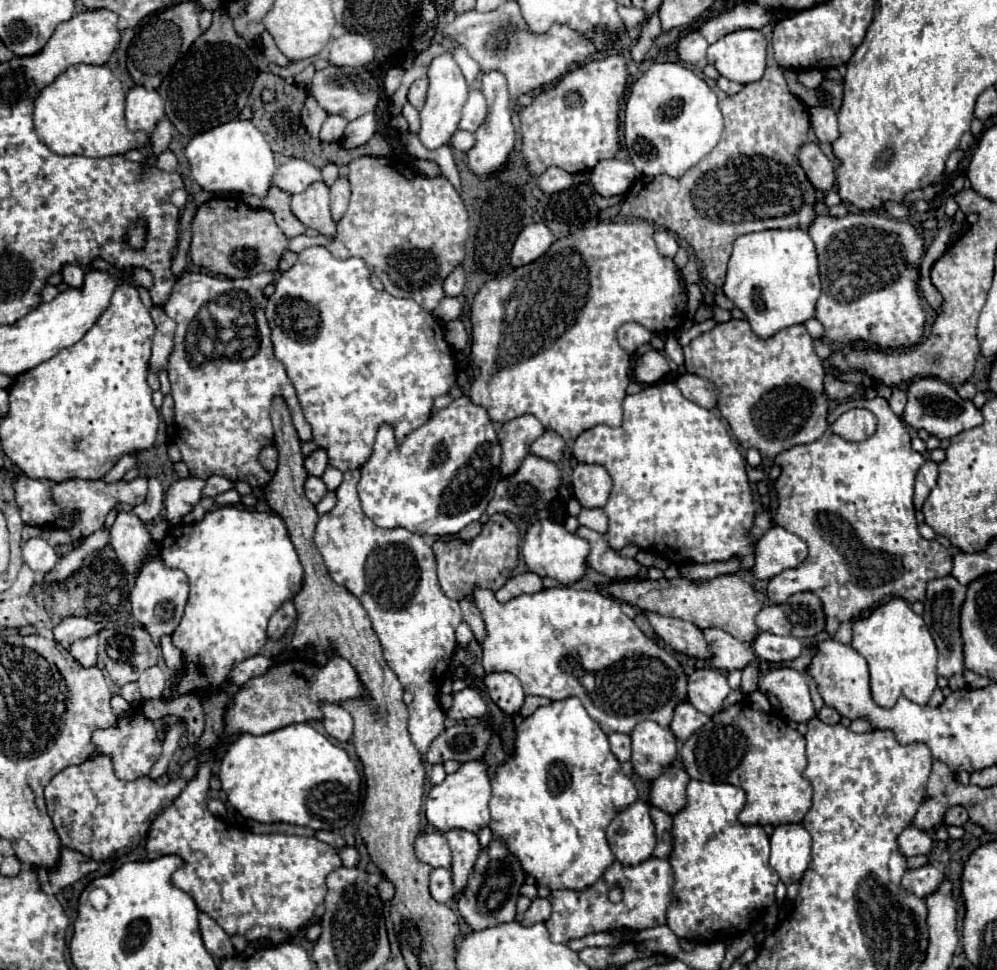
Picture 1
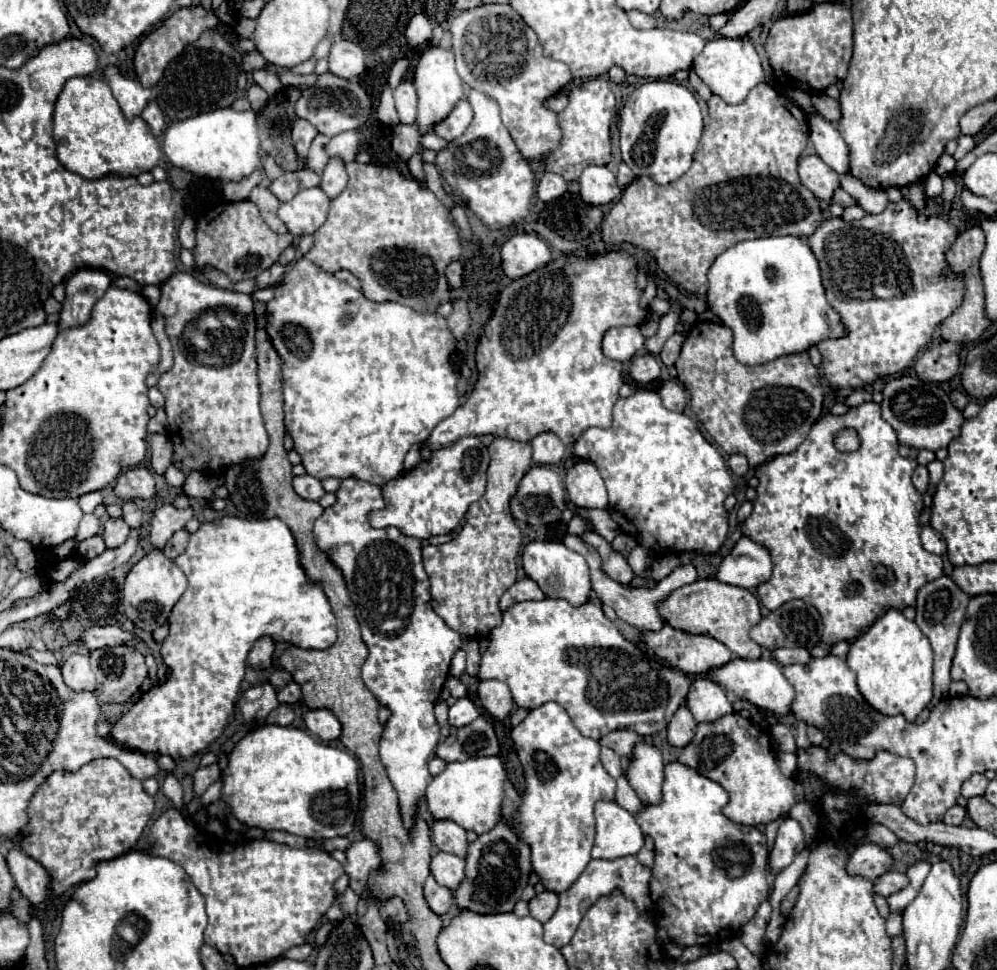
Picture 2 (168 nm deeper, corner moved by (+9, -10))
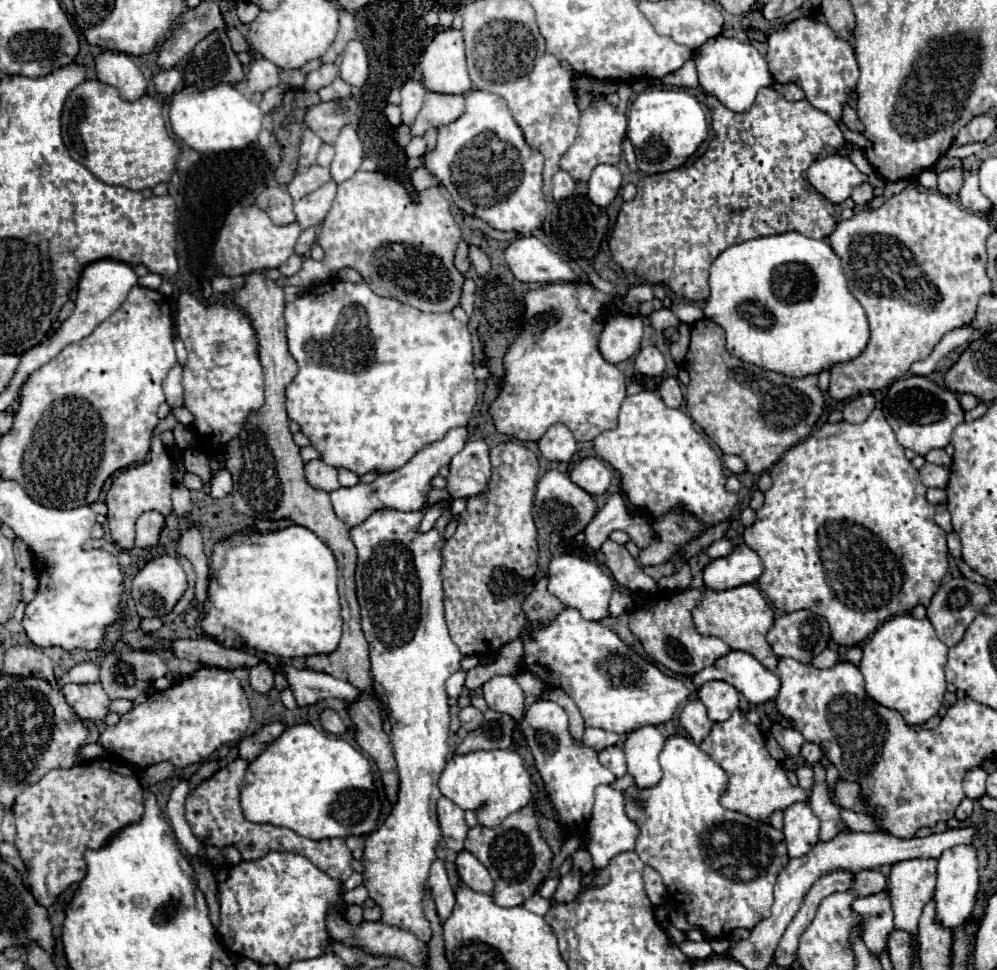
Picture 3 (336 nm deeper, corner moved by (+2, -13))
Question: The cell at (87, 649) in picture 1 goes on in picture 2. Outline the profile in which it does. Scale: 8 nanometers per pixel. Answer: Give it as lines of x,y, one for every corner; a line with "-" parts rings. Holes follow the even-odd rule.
71,655
67,657
67,661
63,663
61,667
63,671
63,679
65,683
75,689
75,691
95,691
97,689
97,681
95,681
95,675
91,671
91,665
89,665
89,657
87,655

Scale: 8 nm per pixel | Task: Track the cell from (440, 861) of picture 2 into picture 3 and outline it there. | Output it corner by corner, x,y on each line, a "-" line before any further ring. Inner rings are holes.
464,850
464,852
458,854
458,858
456,858
456,872
458,872
460,880
466,886
470,886
474,892
486,892
486,894
494,892
494,884
492,884
490,872
470,852

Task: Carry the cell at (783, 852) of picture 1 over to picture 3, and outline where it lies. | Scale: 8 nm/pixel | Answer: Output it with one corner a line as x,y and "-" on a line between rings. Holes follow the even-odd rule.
796,802
784,810
784,836
790,858
808,854
818,842
818,832
820,820
808,802

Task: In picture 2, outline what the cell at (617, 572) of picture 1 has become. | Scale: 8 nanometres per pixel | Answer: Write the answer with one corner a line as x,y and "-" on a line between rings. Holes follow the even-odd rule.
585,531
581,535
581,539
587,541
589,545
593,545
593,549
597,549
597,553
601,557
601,569
603,569
605,575
609,575
613,581
617,581
621,585
629,585
631,583
633,571
629,569
629,563
625,561
623,555
611,551
611,545
603,537
599,537
599,535
591,533
591,531

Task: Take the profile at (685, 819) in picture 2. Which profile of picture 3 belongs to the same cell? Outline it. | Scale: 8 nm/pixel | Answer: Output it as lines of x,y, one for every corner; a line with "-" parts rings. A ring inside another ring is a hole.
670,734
670,736
664,740
664,748
662,748
662,752
660,752
660,766
662,766
664,776
662,776
662,780
660,780
656,786
652,786
652,788
638,788
636,784
632,784
632,788
626,788
626,790
624,790
626,816
628,816
632,822
636,822
636,826
638,826
638,830
640,830
640,832
638,832
638,838
636,838
636,848
634,848
636,854
640,856
640,860
642,860
644,864
648,864
648,866
652,866
654,870
660,872
660,876
662,876
662,880
664,880
664,884
666,884
666,888
668,888
670,898
674,898
678,904
682,904
682,906
686,908
686,912
688,912
688,922
702,926
702,928
708,932
708,936
712,936
712,938
726,938
734,928
748,928
748,930
752,930
760,920
764,920
764,918
770,916
770,908
772,908
772,902
774,902
774,898
772,898
772,888
774,888
774,884
776,884
776,876
786,868
786,864
788,864
788,860
790,860
788,854
786,854
786,844
784,844
784,834
782,834
782,830
776,830
776,828
772,828
772,826
766,824
766,822
752,820
750,816
744,816
744,814
732,812
732,810
730,810
730,822
726,820
728,810
720,806
720,794
722,794
722,790
728,786
728,776
726,776
726,772
724,772
700,746
694,744
694,740
692,740
690,736

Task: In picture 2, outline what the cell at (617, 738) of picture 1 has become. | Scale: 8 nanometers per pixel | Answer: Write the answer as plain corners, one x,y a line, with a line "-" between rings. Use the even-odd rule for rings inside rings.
601,747
601,761
603,761
607,773
609,773
613,779
617,779
619,775
623,775
621,757
619,757
613,749
609,749
609,747

